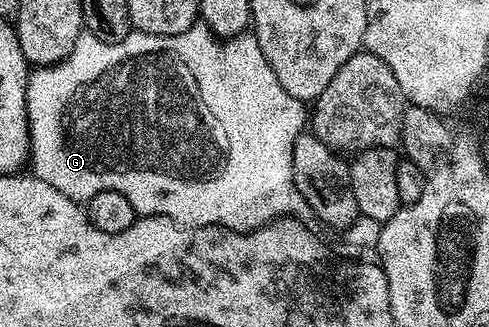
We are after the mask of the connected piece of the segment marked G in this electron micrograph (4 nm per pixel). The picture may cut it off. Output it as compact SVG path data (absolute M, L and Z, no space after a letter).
M197 23L178 35L150 35L132 31L126 39L107 45L84 31L74 43L70 55L66 55L57 65L33 68L28 74L28 85L24 91L31 176L42 179L42 183L50 183L50 187L62 191L62 195L71 201L86 203L98 195L98 191L118 191L118 195L126 195L126 199L130 199L130 207L134 207L136 214L141 217L165 217L188 227L220 225L223 229L233 229L239 233L248 233L268 225L277 217L304 219L309 216L306 199L302 199L294 183L292 148L294 139L305 132L310 113L305 102L294 99L294 95L290 95L290 91L278 83L278 75L274 75L270 63L266 63L266 57L262 55L262 49L251 32L245 31L237 37L221 39L204 24Z

